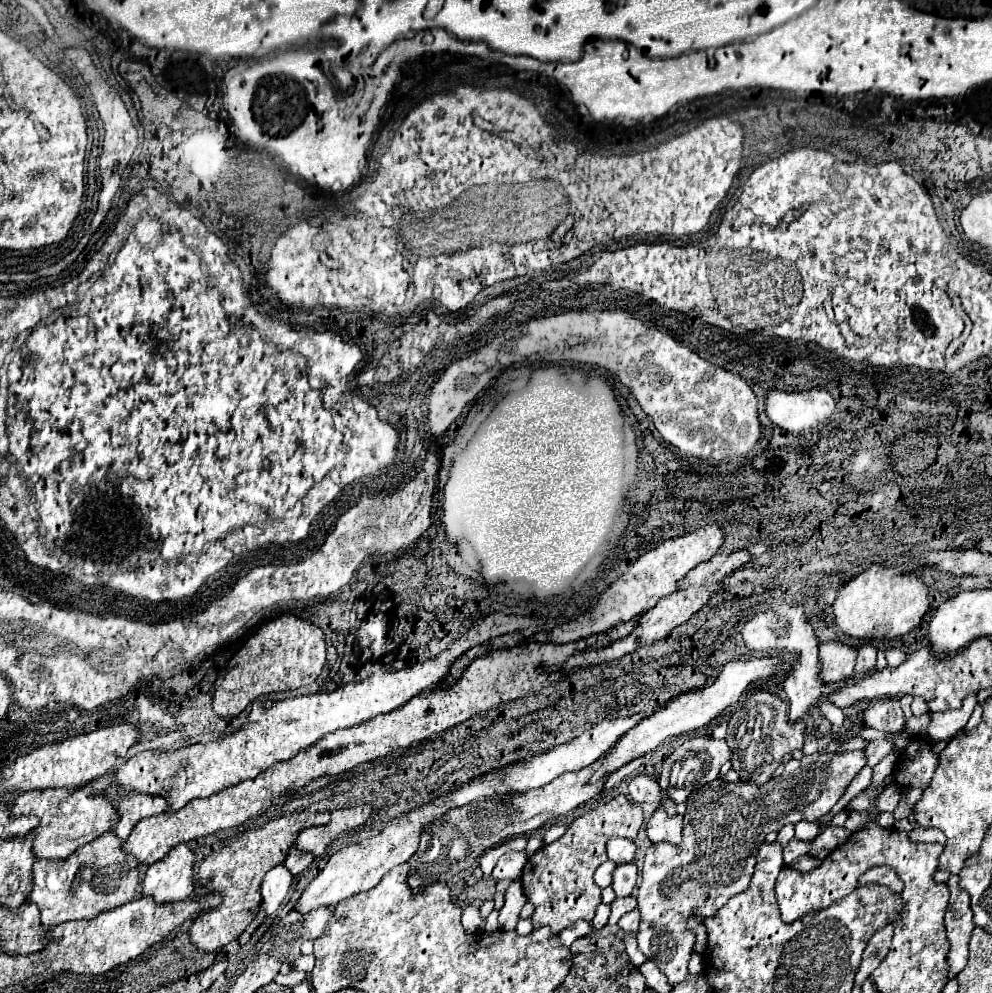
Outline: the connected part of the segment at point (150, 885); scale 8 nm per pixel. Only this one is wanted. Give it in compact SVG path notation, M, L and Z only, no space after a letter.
M178 844L170 854L148 866L142 878L142 896L154 898L156 904L172 904L186 900L194 890L192 874L194 854L186 844Z

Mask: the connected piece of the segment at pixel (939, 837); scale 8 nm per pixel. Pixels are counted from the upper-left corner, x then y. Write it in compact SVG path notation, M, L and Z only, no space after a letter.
M916 826L914 832L908 834L912 840L916 842L938 842L938 844L946 844L946 836L942 830L938 828L922 828L922 826Z

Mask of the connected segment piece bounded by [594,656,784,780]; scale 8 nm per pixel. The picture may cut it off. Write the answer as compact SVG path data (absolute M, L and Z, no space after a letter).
M764 656L764 658L754 658L754 660L734 660L734 662L728 662L724 666L724 670L718 674L718 678L710 686L696 688L696 690L690 690L690 692L684 692L684 694L672 698L668 702L668 706L664 706L662 710L654 712L652 716L648 716L642 722L638 722L632 730L628 730L612 746L612 750L604 754L600 768L594 772L594 780L600 780L606 774L616 772L620 766L626 766L628 762L632 762L632 760L636 760L636 758L652 752L656 746L660 746L670 736L678 736L678 734L684 734L684 732L690 732L690 730L696 730L696 728L706 726L716 716L724 714L732 704L736 704L738 698L742 696L742 692L752 682L766 680L766 678L774 676L782 668L782 664L784 664L784 660L780 656Z

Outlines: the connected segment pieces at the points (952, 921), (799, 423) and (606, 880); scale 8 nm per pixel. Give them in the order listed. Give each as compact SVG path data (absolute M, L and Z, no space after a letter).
M950 876L948 886L950 886L950 908L946 910L944 926L946 926L948 942L952 946L948 952L950 976L956 976L966 966L968 942L974 930L974 922L972 922L972 910L970 910L970 896L960 886L960 878Z
M820 388L806 392L780 392L774 390L766 398L768 418L790 434L804 434L834 416L834 398Z
M606 860L598 870L596 870L596 874L594 874L594 882L600 886L600 888L606 888L606 886L610 886L612 884L612 870L616 868L616 864L612 862L612 860Z

